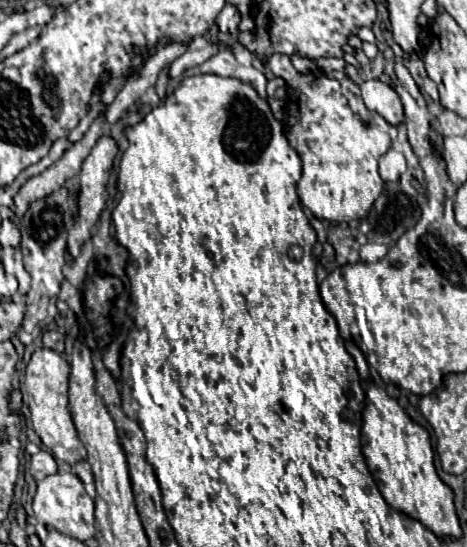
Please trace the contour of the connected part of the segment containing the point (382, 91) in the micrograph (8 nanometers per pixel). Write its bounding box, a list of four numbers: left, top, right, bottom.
[360,80,404,126]

